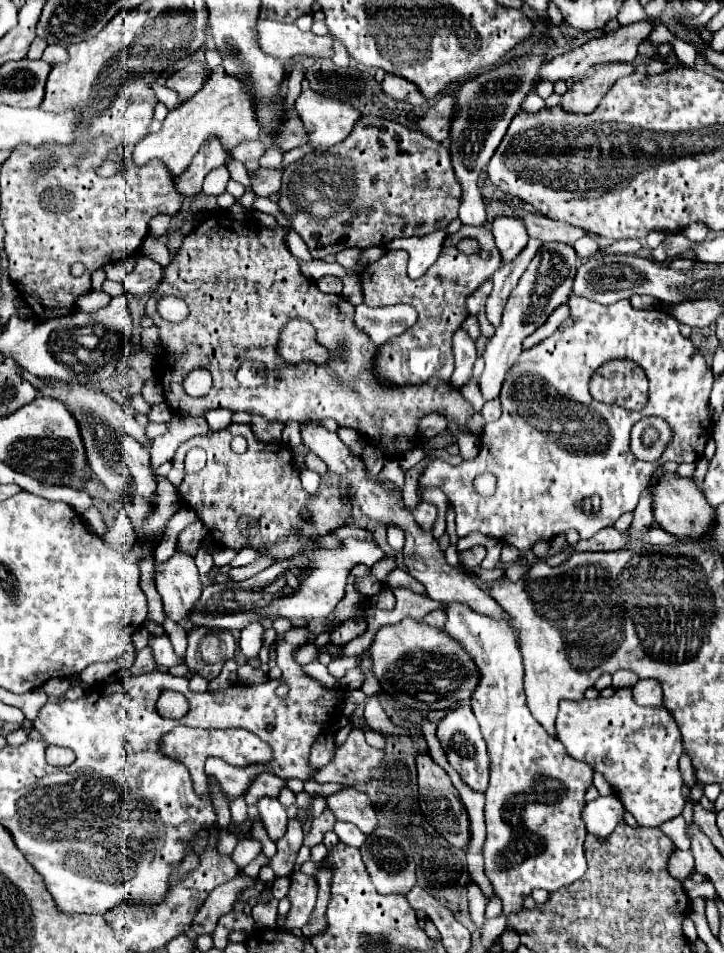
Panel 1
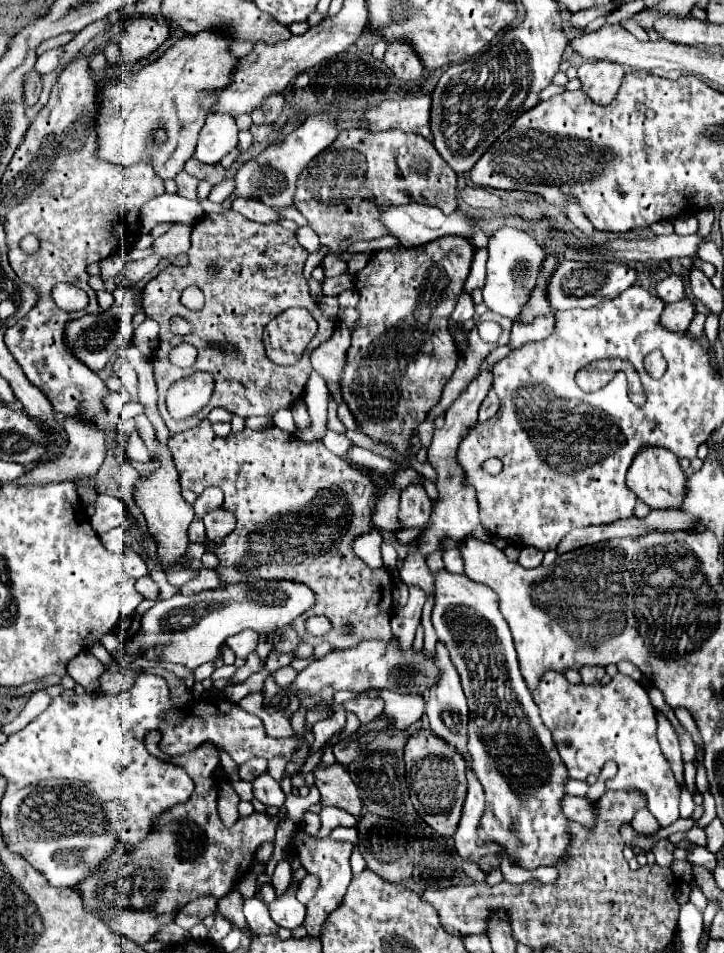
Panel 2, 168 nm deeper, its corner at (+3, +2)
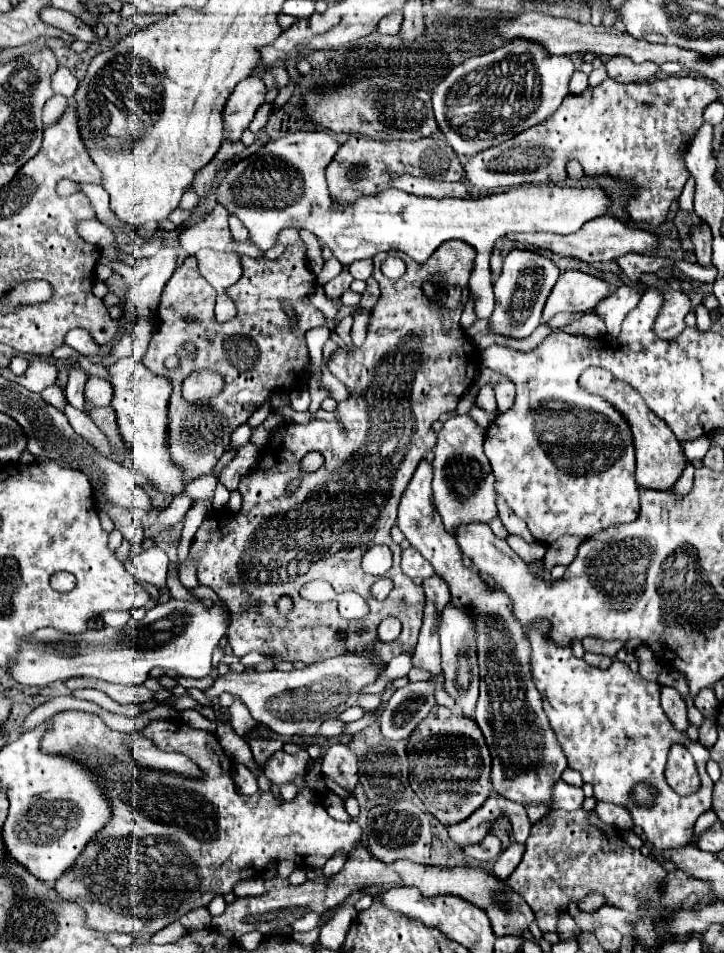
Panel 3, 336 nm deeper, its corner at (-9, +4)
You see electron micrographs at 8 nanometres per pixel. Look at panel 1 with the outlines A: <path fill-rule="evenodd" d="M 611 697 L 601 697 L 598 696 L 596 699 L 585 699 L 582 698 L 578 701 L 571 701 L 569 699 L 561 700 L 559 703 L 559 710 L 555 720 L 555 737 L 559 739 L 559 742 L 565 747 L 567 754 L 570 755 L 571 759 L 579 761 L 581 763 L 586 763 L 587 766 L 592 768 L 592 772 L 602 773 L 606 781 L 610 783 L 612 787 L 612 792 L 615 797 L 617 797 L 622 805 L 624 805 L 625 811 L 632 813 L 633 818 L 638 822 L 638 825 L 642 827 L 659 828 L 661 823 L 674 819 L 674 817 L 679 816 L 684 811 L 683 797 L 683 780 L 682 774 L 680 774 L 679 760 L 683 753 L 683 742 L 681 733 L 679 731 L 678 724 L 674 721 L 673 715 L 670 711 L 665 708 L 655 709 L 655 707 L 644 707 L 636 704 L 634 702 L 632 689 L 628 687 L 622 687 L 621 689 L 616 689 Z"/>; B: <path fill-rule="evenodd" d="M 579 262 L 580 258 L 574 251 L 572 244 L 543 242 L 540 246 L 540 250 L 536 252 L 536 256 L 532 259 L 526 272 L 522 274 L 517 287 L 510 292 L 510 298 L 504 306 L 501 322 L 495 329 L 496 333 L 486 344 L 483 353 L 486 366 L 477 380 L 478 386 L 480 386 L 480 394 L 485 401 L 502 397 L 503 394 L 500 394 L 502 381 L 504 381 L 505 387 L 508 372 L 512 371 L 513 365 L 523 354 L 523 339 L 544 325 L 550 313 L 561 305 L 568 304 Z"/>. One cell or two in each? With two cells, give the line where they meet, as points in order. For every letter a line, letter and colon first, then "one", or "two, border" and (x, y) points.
A: one
B: one

